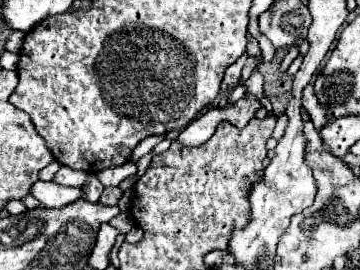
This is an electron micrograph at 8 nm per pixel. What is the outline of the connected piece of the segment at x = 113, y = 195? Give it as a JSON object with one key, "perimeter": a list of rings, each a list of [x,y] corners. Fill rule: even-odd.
{"perimeter":[[[116,186],[116,188],[104,188],[100,202],[106,204],[106,206],[116,206],[118,200],[122,198],[122,194],[124,194],[124,192],[122,192],[118,186]]]}

